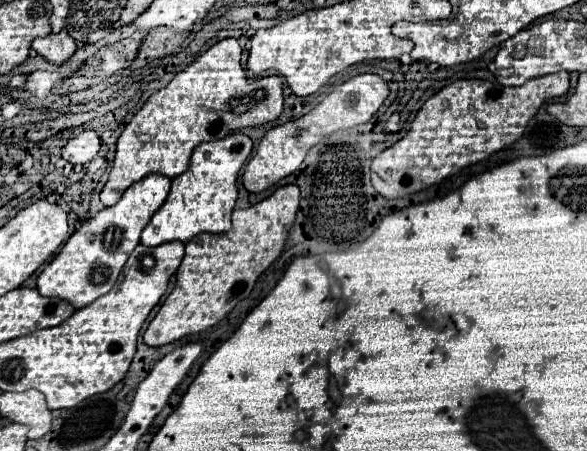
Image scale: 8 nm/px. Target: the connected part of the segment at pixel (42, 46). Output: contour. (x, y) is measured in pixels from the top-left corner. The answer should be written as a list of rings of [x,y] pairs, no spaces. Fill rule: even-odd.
[[[63,28],[61,32],[57,32],[57,34],[51,32],[51,34],[45,36],[45,38],[33,40],[31,46],[33,46],[33,50],[35,50],[39,56],[47,58],[47,60],[53,62],[53,64],[61,64],[61,62],[69,60],[69,58],[73,56],[75,48],[77,48],[75,40],[65,32],[65,28]]]

